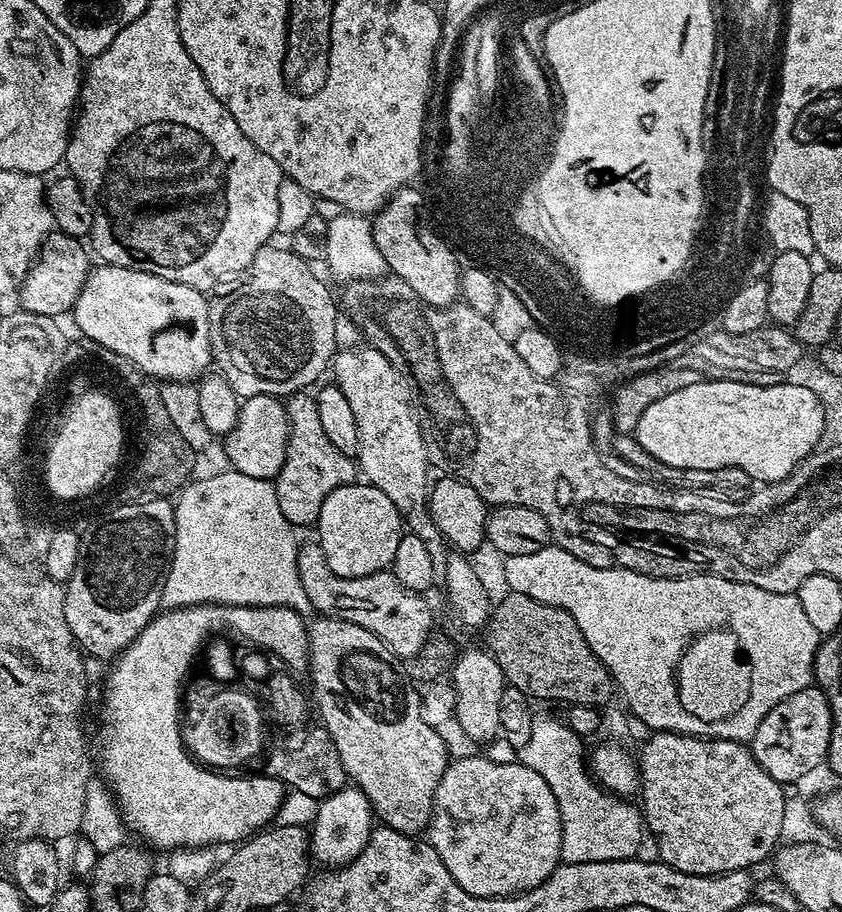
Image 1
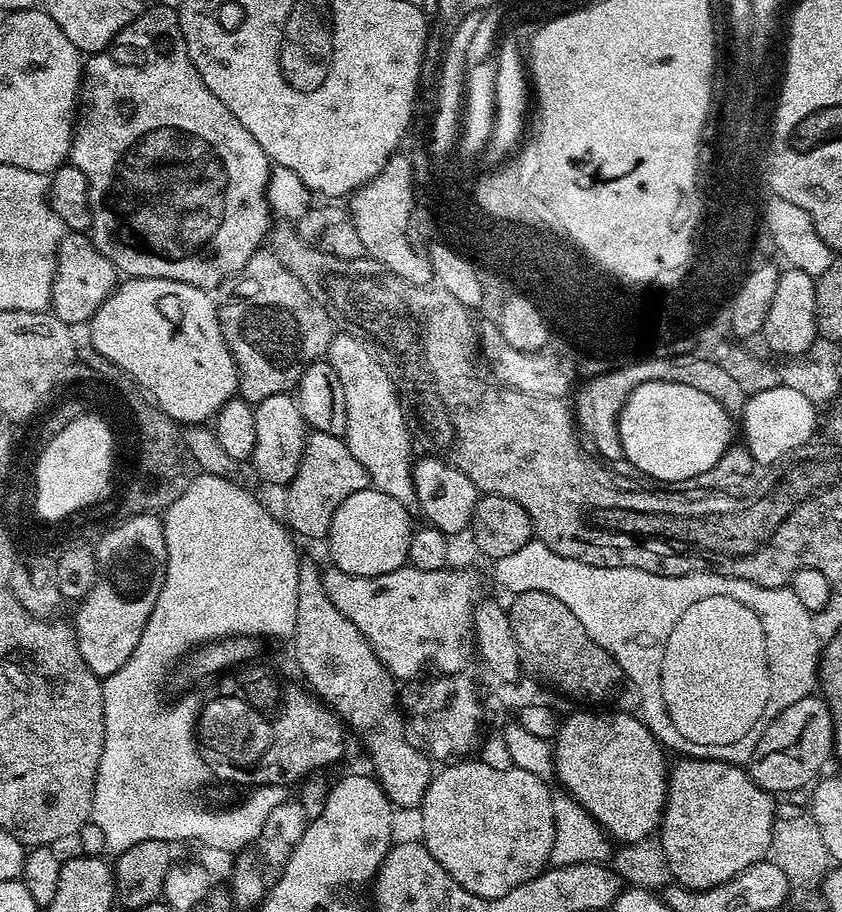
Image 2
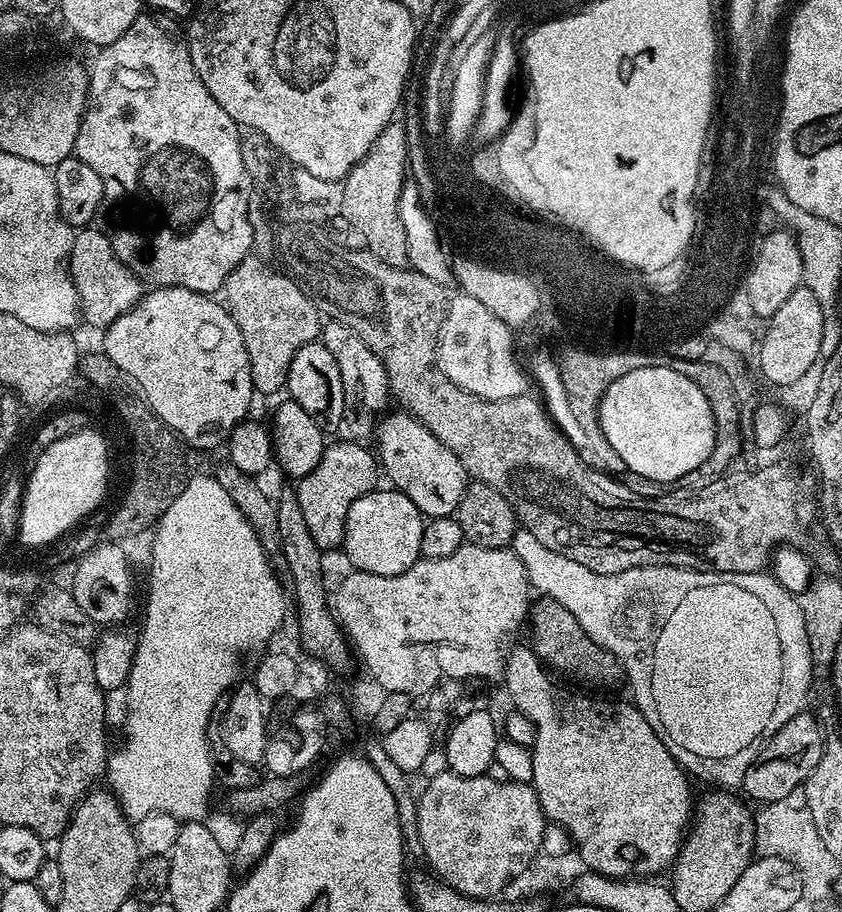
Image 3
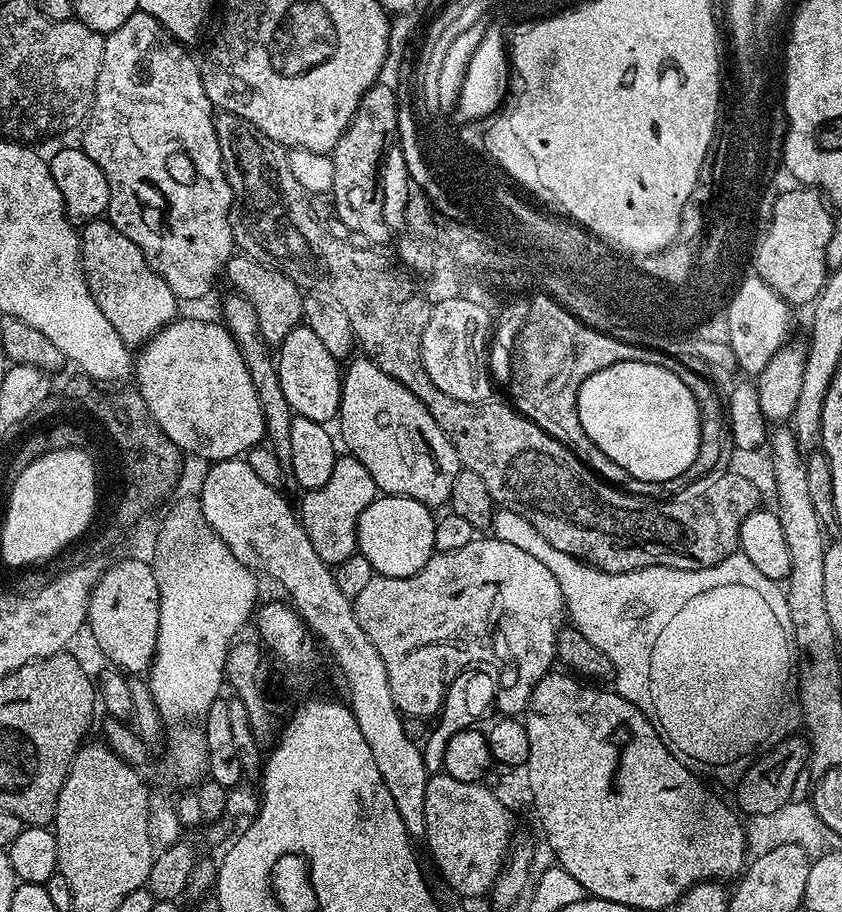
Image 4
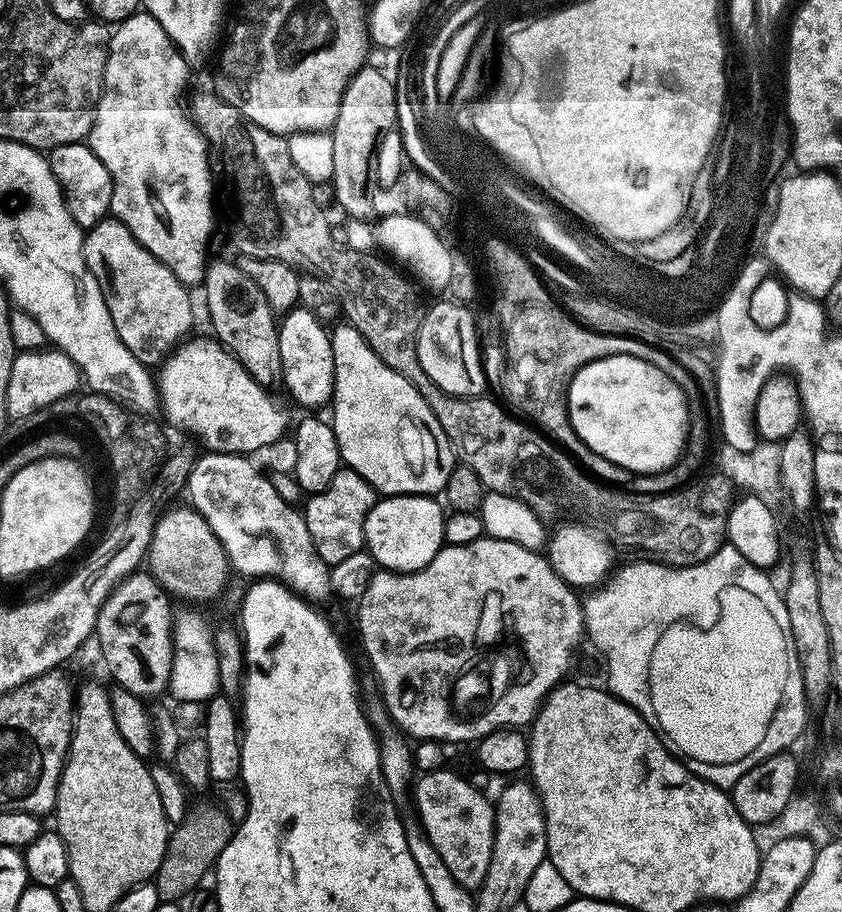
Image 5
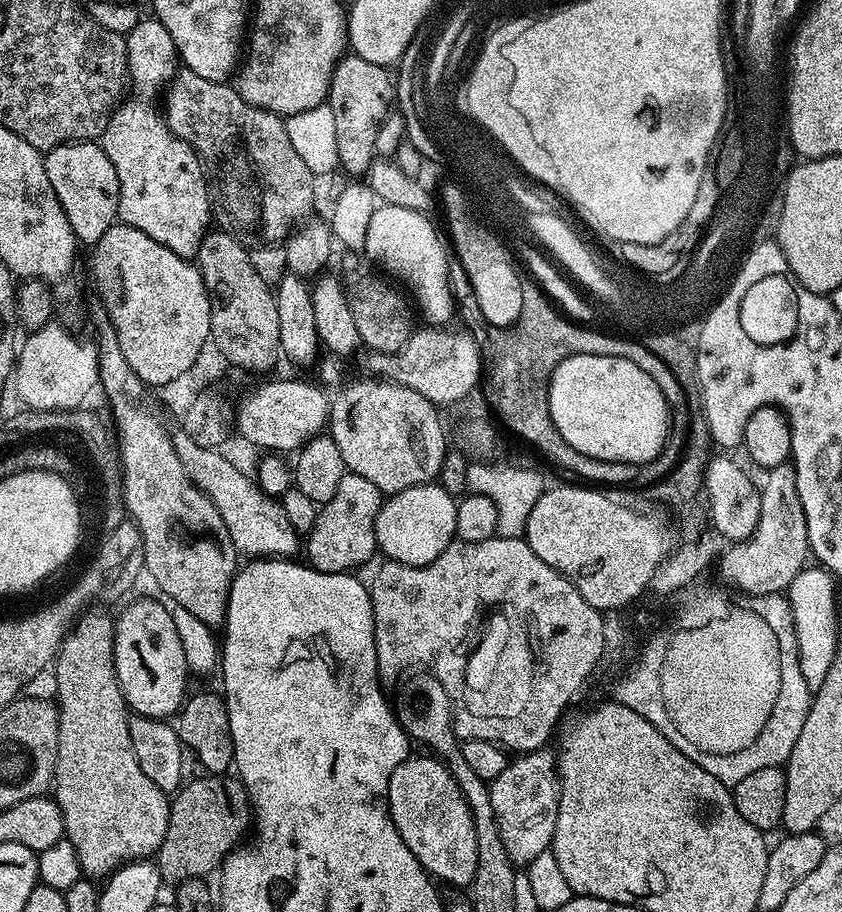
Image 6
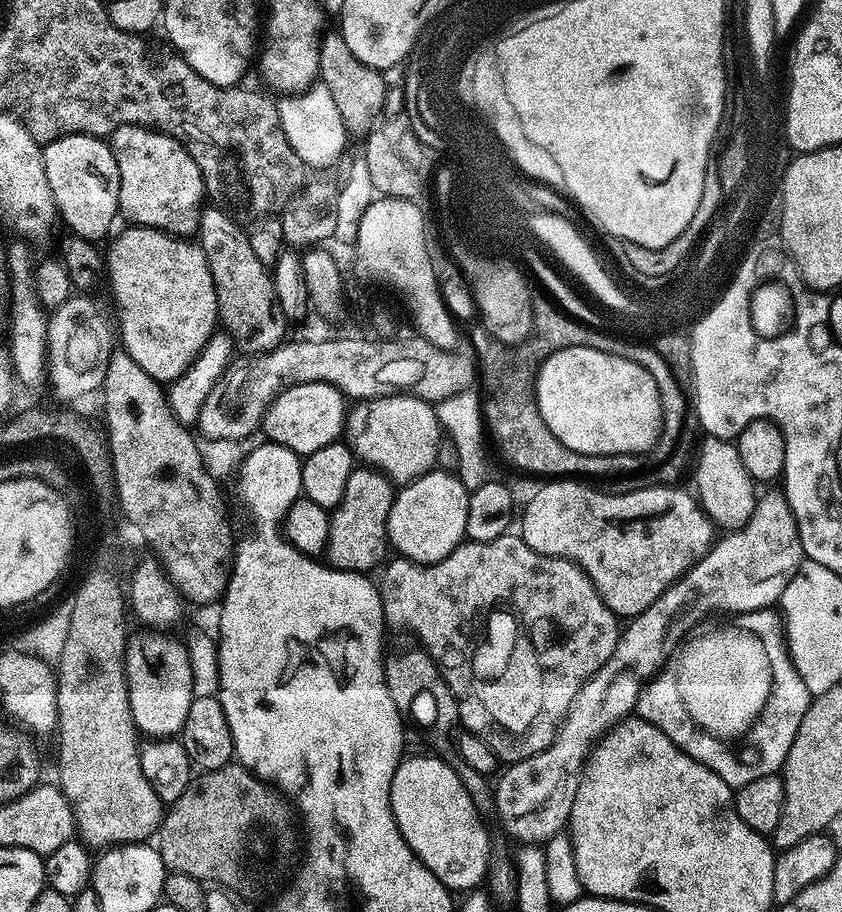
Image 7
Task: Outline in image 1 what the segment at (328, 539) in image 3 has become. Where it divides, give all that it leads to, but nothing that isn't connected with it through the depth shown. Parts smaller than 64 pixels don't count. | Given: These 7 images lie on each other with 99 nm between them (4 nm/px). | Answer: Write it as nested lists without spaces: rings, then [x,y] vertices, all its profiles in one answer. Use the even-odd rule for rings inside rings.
[[[293,394],[287,397],[288,409],[288,441],[286,442],[286,458],[280,473],[274,481],[278,494],[278,506],[282,506],[282,514],[297,529],[315,525],[318,514],[322,510],[322,502],[326,502],[326,494],[338,490],[338,486],[357,483],[358,464],[351,456],[344,456],[326,438],[326,430],[322,427],[322,417],[318,414],[315,399],[308,394]]]

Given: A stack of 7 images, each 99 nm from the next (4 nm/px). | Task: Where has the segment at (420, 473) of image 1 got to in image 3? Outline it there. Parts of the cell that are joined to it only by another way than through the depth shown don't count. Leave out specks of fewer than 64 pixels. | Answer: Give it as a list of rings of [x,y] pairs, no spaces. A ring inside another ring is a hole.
[[[327,321],[321,329],[320,342],[333,354],[338,364],[339,374],[342,379],[343,404],[345,411],[345,425],[353,437],[364,440],[373,433],[377,416],[376,414],[390,400],[388,375],[381,360],[366,346],[362,338],[350,330],[344,323]]]

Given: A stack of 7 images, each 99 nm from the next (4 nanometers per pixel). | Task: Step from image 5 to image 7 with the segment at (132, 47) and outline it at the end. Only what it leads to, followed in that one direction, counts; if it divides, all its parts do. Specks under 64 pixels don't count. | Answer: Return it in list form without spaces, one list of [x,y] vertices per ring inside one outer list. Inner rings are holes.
[[[127,124],[113,130],[110,143],[118,162],[120,179],[120,212],[133,225],[141,228],[157,228],[170,236],[188,238],[199,229],[202,203],[206,193],[204,179],[192,155],[173,136],[141,128],[139,124]]]

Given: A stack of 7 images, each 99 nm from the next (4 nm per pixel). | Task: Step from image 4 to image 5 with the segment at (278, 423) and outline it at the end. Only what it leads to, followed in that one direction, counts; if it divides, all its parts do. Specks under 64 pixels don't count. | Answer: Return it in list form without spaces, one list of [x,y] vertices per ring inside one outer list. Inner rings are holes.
[[[216,260],[204,270],[202,289],[204,304],[208,307],[208,320],[212,323],[211,335],[244,367],[246,374],[254,378],[263,388],[271,389],[284,378],[282,370],[282,350],[278,350],[277,313],[273,312],[266,294],[247,276],[239,263]]]

